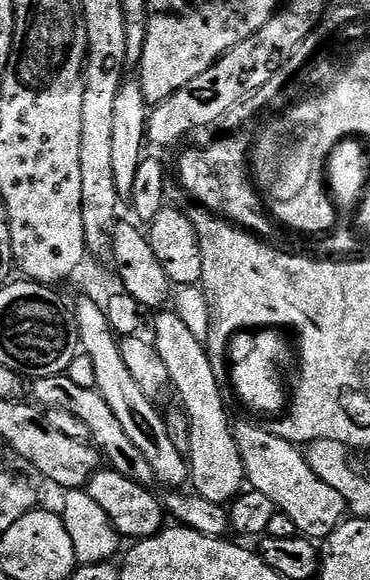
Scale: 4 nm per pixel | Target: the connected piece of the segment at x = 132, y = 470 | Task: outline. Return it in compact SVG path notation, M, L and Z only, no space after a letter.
M66 374L46 376L40 380L35 380L32 385L31 392L35 395L33 400L36 405L47 410L63 408L65 411L75 414L77 418L81 418L81 421L89 426L90 443L99 449L105 457L106 463L116 472L120 472L122 476L138 484L151 486L156 483L153 466L149 466L145 454L141 454L141 450L137 450L137 446L133 446L133 442L129 438L129 434L125 434L121 422L117 422L113 410L109 410L109 402L105 402L105 398L101 398L101 394L94 388L77 386L77 382L70 380Z

